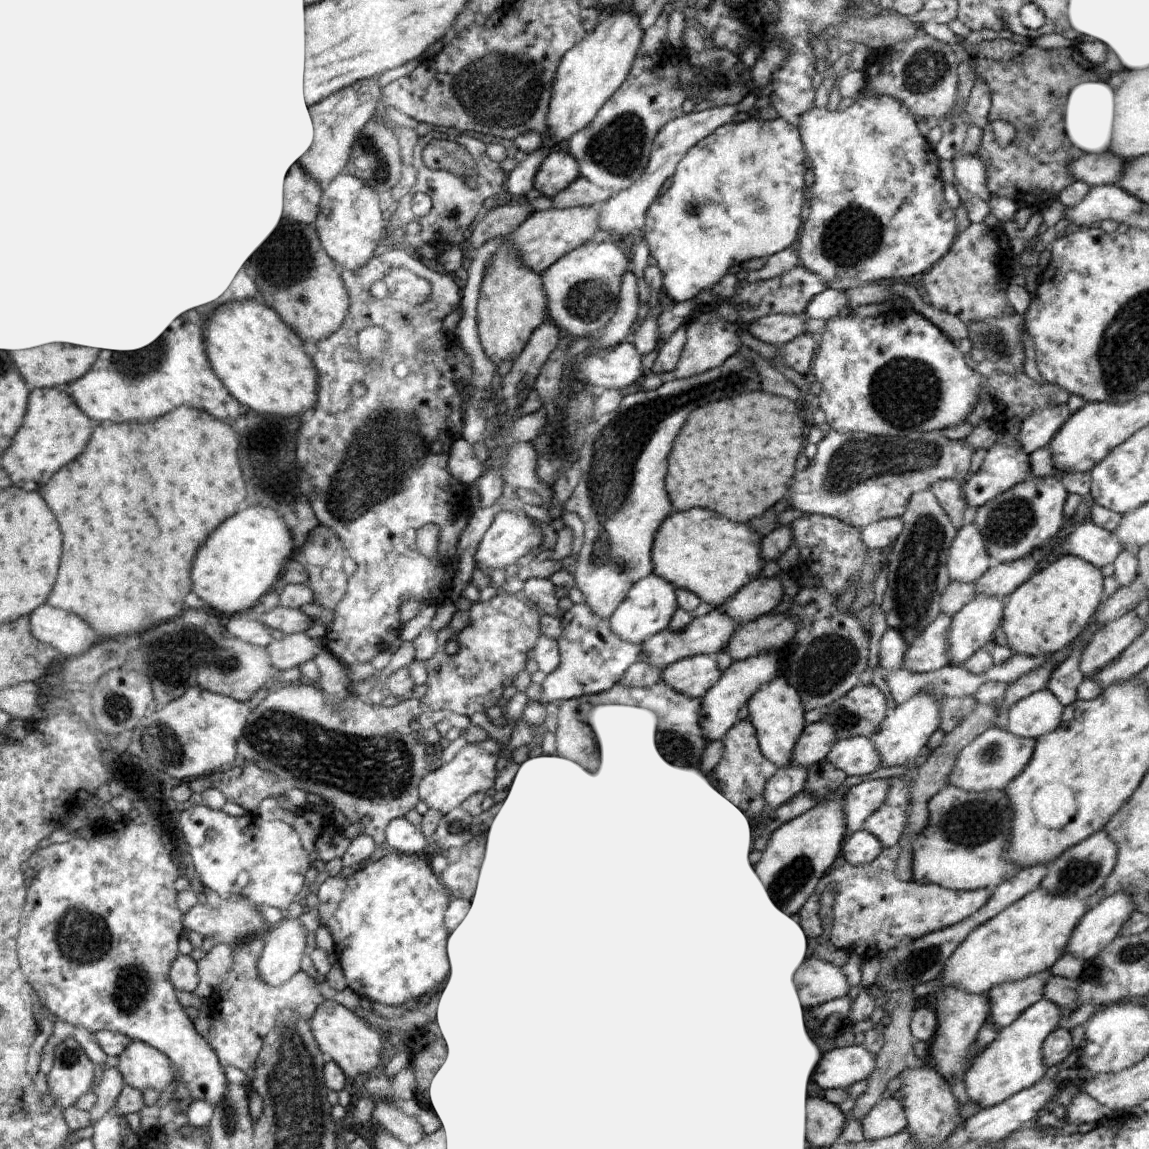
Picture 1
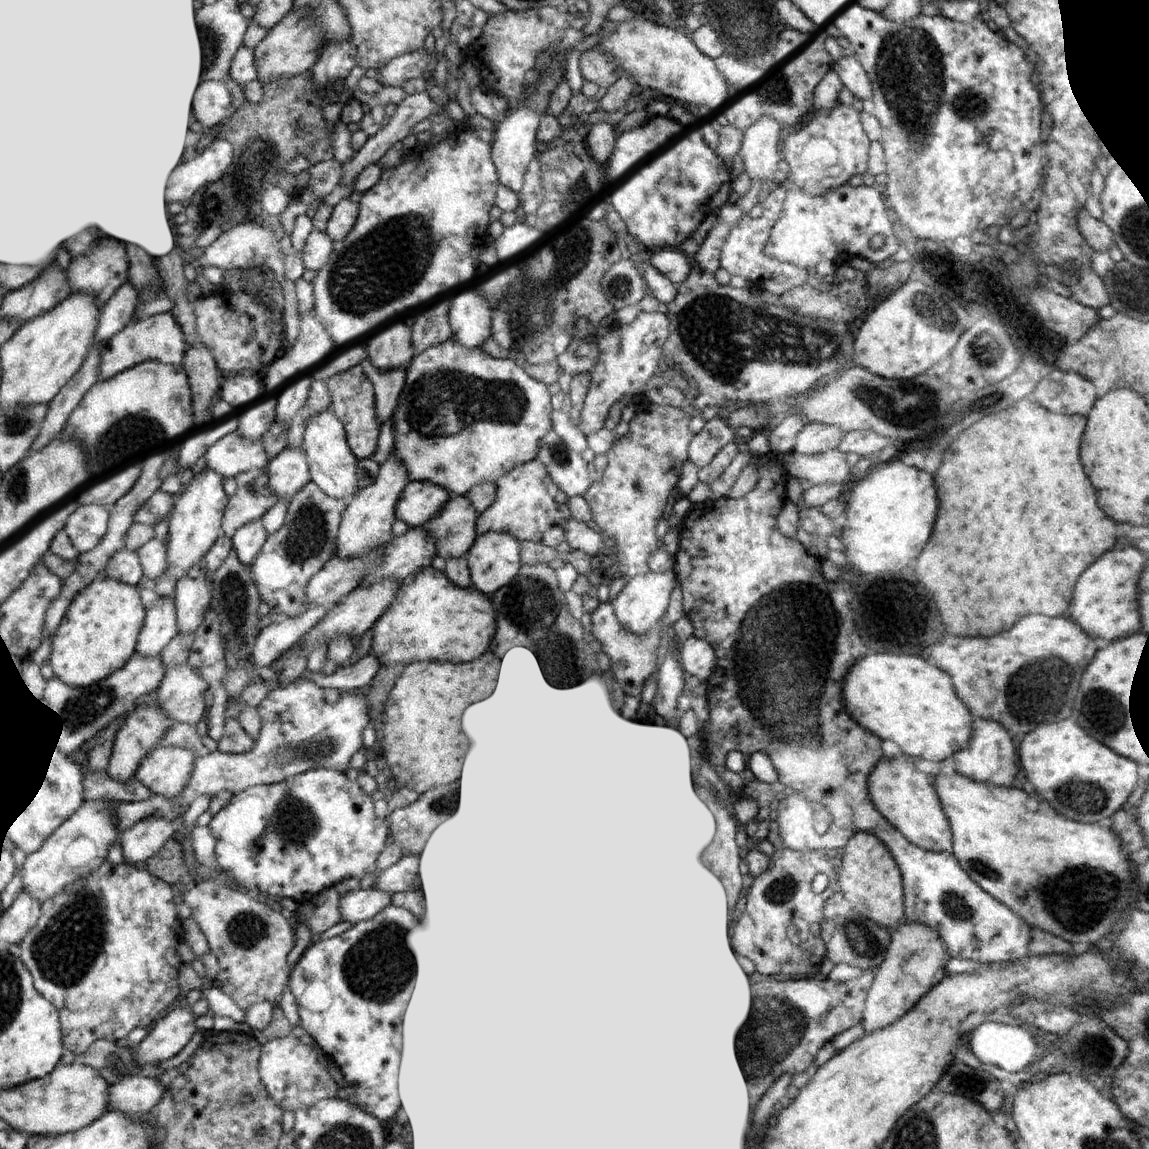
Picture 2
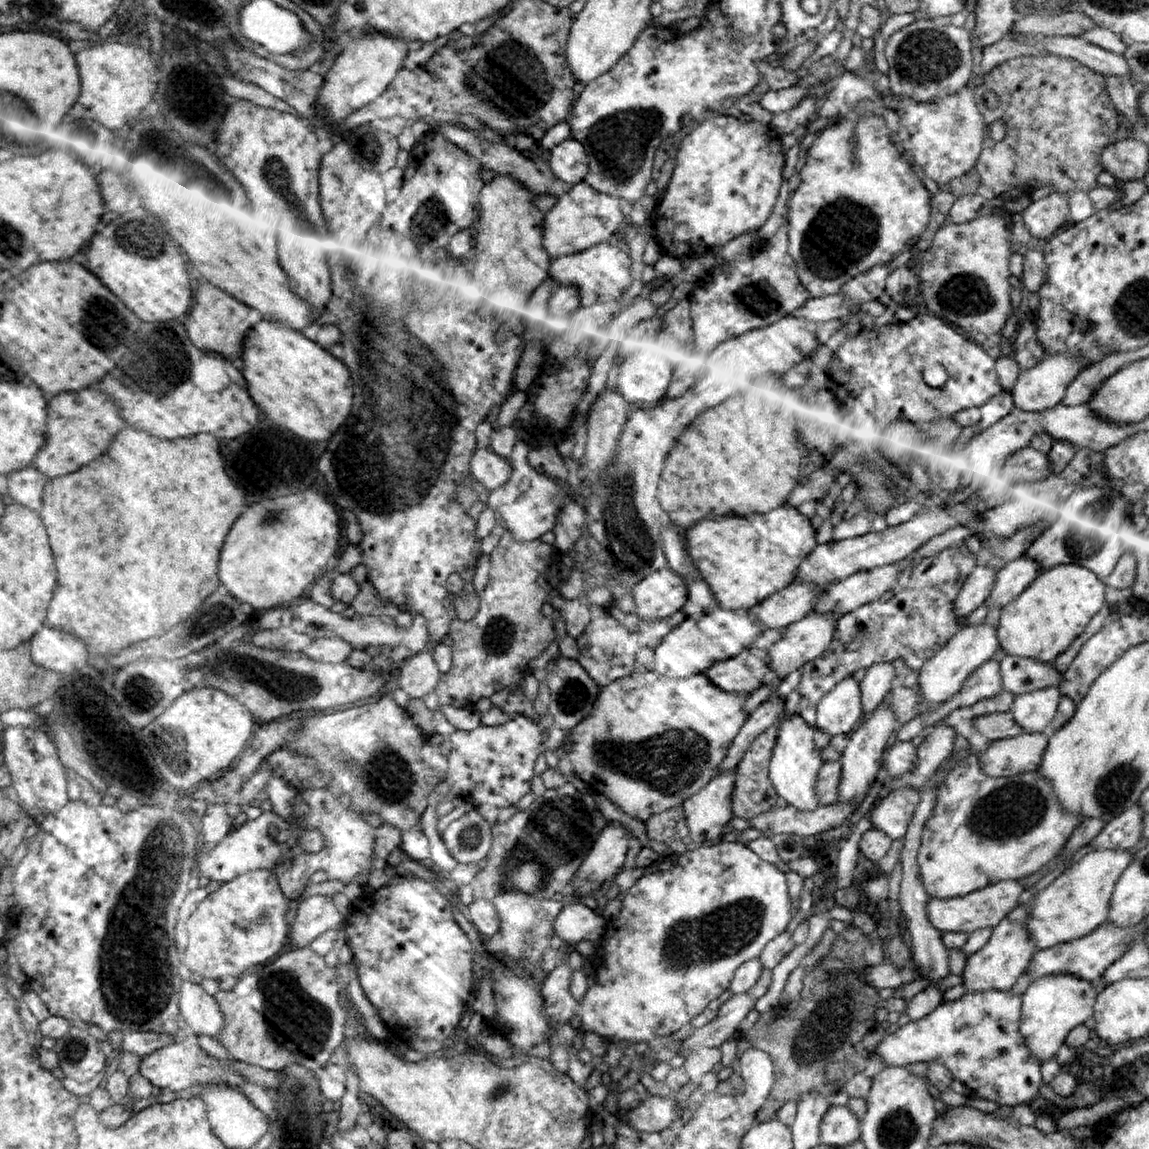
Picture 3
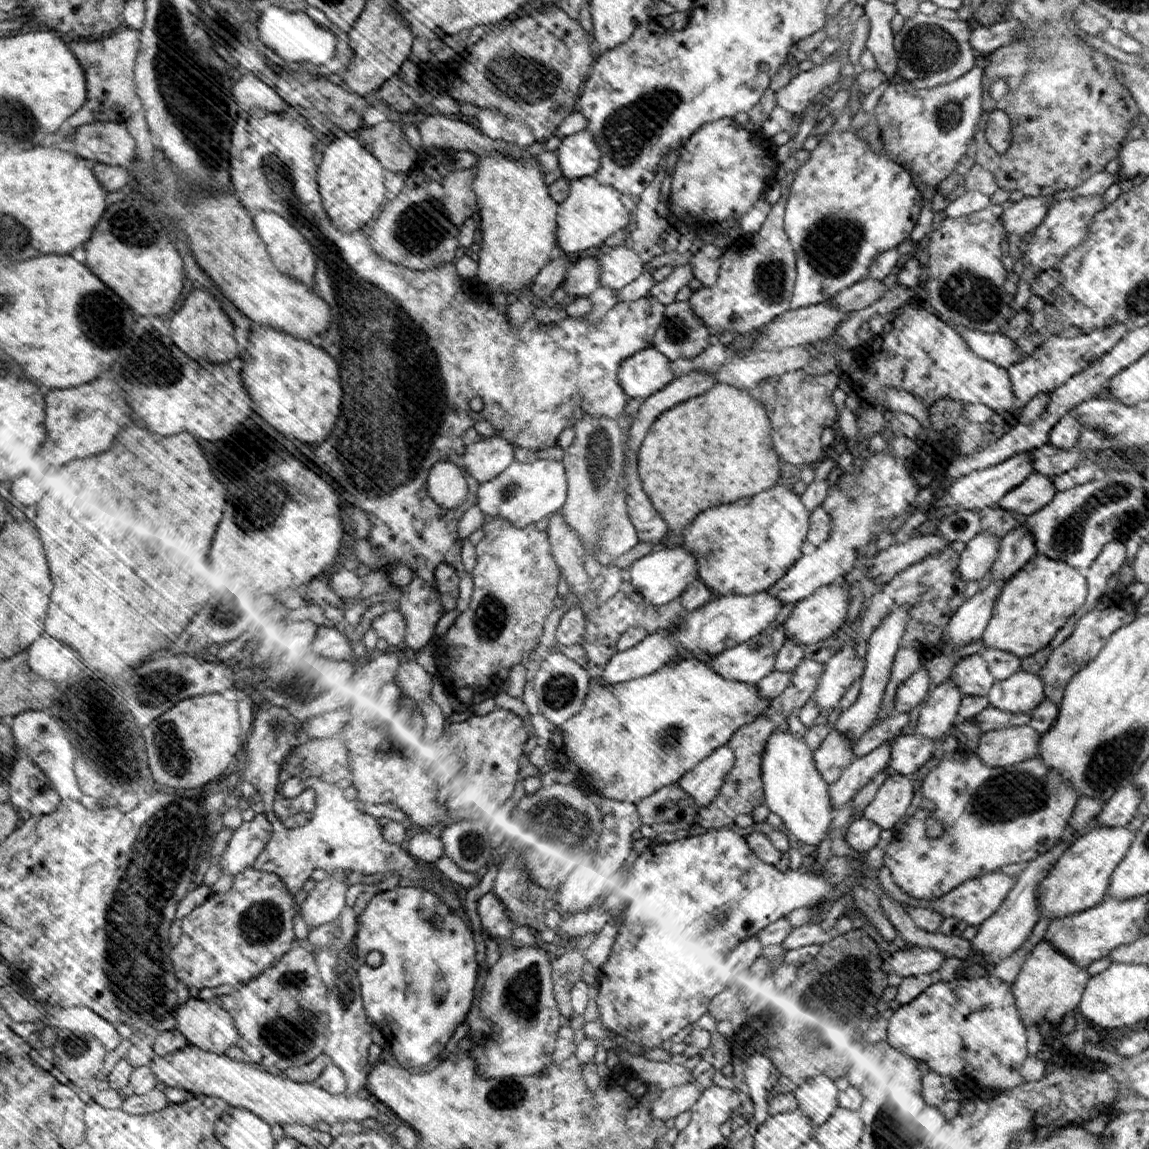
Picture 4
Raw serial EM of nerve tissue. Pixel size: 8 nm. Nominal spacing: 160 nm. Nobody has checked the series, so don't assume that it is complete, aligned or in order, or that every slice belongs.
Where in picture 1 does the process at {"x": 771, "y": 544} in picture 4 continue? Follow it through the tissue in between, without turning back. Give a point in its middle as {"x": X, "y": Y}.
{"x": 698, "y": 551}

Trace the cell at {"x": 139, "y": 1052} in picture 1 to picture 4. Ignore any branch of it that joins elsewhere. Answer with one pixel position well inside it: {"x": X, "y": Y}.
{"x": 277, "y": 1101}

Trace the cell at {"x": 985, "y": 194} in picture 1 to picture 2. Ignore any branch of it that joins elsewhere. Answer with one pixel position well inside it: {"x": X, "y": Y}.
{"x": 290, "y": 1071}

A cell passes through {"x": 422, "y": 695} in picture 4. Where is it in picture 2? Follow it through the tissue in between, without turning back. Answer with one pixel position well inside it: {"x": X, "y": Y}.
{"x": 703, "y": 446}

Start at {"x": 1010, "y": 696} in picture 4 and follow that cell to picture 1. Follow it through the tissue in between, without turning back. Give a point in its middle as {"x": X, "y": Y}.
{"x": 1040, "y": 714}

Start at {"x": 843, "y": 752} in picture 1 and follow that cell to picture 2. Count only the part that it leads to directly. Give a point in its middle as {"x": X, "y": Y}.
{"x": 234, "y": 454}

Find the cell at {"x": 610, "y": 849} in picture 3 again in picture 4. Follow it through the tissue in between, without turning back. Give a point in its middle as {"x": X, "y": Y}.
{"x": 584, "y": 885}

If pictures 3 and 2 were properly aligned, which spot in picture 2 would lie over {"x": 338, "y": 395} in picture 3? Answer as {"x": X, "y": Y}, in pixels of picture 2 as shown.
{"x": 851, "y": 695}

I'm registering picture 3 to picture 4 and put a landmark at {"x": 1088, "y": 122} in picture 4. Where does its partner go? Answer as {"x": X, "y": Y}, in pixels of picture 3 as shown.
{"x": 1087, "y": 124}

